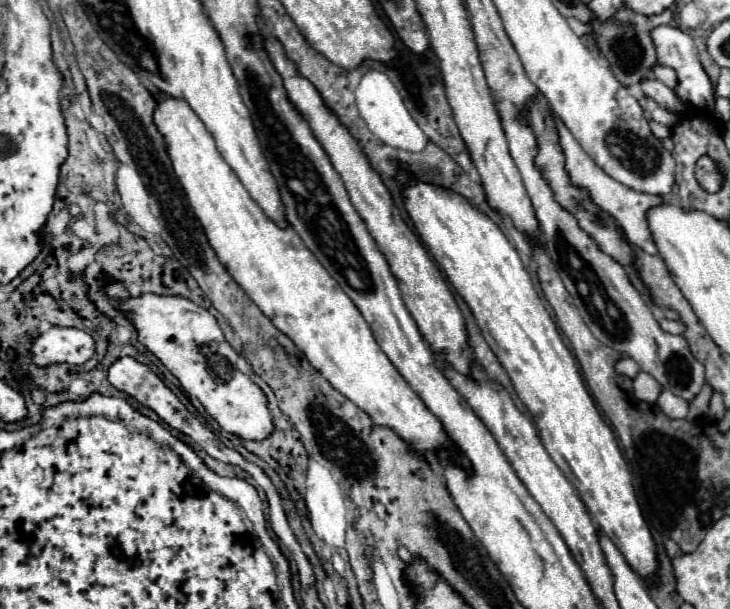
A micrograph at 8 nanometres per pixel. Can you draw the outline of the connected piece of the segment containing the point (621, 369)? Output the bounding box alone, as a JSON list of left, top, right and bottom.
[618,357,640,379]

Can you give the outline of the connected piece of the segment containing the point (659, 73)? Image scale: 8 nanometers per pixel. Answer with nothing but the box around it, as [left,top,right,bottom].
[654,65,678,89]

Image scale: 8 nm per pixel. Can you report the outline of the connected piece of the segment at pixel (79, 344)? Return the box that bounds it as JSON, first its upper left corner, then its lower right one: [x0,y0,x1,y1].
[32,327,94,367]

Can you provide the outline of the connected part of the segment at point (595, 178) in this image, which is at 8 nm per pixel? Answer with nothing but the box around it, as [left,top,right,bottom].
[554,117,662,255]

